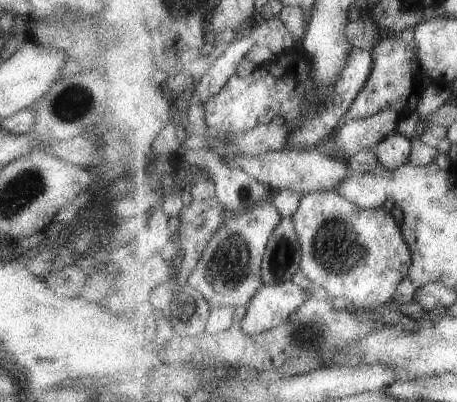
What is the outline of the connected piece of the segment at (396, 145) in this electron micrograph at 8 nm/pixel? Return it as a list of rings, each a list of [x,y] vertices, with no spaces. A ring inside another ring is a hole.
[[[403,126],[403,129],[391,133],[385,140],[382,140],[377,147],[380,164],[389,170],[397,170],[407,164],[413,152],[411,139],[409,128]]]

